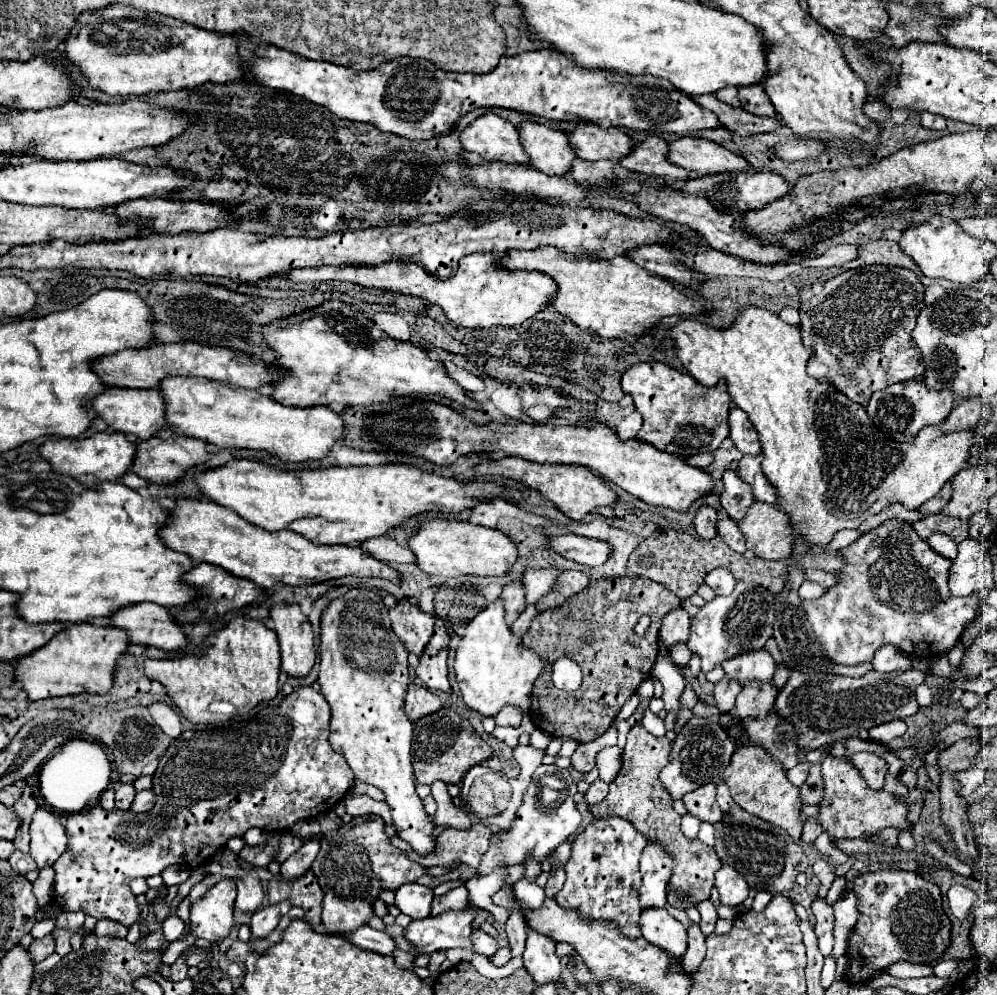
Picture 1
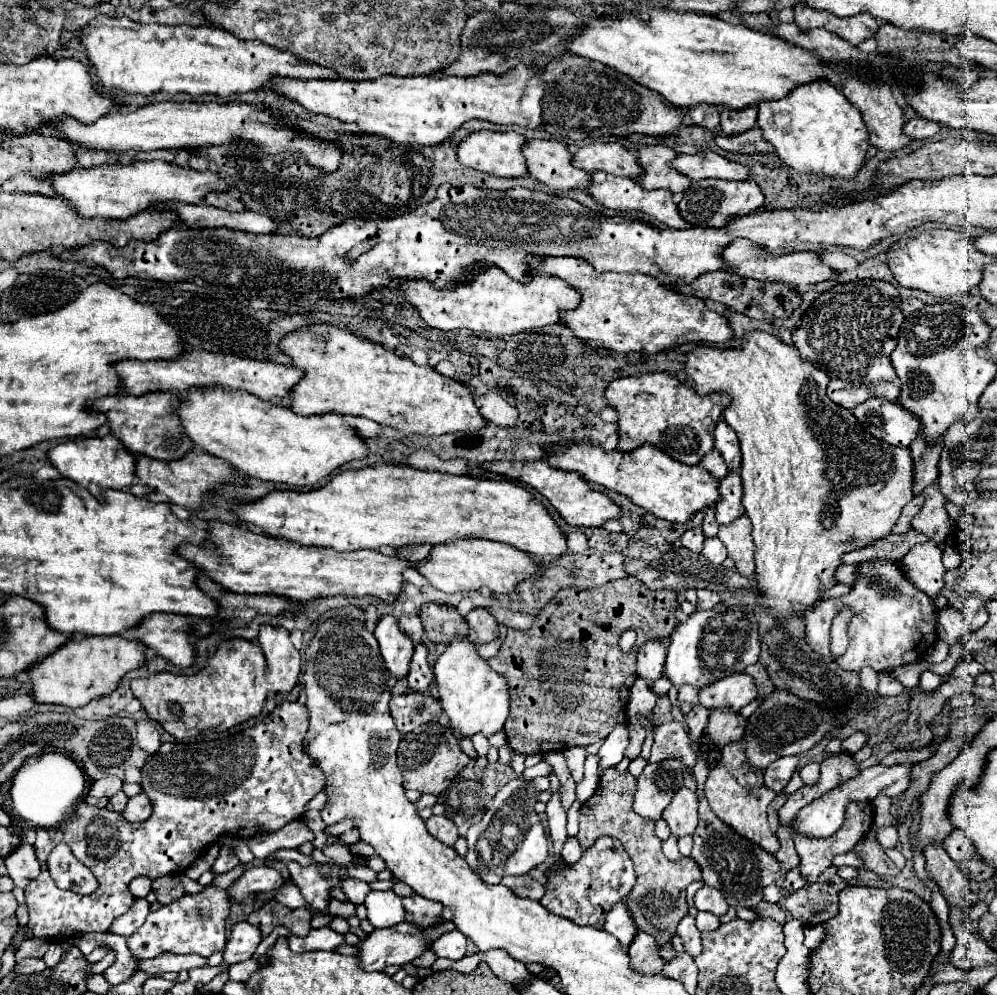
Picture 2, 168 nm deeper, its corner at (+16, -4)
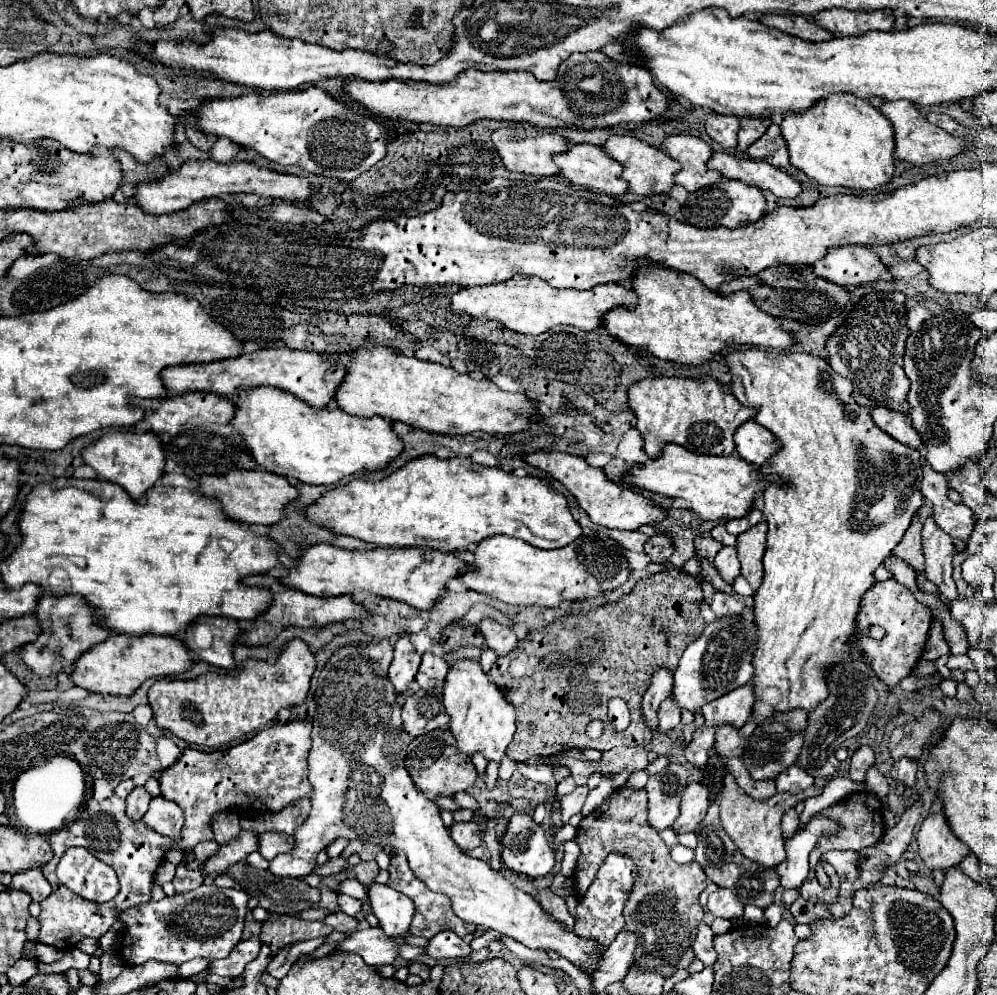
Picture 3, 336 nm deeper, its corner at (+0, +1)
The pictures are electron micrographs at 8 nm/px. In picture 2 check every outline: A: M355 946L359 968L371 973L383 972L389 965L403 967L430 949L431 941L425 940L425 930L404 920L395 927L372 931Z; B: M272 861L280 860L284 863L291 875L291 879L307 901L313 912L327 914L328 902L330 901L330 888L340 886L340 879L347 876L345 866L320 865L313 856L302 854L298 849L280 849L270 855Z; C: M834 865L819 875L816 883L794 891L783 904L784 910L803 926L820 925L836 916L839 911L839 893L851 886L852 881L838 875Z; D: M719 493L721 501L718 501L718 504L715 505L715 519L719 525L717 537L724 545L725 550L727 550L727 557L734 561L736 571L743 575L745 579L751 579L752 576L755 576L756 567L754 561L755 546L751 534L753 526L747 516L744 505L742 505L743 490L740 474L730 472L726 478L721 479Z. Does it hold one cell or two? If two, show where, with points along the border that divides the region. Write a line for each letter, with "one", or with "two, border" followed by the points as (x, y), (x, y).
A: one
B: one
C: one
D: two, border (746, 514), (742, 514), (726, 525), (719, 526)

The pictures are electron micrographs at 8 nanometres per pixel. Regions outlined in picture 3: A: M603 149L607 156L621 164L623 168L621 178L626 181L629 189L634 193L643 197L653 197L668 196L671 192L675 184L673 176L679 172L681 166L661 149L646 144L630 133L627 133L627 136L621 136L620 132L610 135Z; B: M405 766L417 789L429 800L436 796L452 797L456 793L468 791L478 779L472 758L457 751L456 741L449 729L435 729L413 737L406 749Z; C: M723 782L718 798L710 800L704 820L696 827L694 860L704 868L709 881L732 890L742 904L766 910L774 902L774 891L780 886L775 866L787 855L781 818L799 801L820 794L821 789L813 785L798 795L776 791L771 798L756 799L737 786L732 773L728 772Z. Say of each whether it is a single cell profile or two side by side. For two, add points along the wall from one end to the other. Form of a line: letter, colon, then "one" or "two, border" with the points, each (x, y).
A: one
B: one
C: two, border (718, 798), (720, 825), (736, 847), (750, 860), (768, 868), (774, 867)

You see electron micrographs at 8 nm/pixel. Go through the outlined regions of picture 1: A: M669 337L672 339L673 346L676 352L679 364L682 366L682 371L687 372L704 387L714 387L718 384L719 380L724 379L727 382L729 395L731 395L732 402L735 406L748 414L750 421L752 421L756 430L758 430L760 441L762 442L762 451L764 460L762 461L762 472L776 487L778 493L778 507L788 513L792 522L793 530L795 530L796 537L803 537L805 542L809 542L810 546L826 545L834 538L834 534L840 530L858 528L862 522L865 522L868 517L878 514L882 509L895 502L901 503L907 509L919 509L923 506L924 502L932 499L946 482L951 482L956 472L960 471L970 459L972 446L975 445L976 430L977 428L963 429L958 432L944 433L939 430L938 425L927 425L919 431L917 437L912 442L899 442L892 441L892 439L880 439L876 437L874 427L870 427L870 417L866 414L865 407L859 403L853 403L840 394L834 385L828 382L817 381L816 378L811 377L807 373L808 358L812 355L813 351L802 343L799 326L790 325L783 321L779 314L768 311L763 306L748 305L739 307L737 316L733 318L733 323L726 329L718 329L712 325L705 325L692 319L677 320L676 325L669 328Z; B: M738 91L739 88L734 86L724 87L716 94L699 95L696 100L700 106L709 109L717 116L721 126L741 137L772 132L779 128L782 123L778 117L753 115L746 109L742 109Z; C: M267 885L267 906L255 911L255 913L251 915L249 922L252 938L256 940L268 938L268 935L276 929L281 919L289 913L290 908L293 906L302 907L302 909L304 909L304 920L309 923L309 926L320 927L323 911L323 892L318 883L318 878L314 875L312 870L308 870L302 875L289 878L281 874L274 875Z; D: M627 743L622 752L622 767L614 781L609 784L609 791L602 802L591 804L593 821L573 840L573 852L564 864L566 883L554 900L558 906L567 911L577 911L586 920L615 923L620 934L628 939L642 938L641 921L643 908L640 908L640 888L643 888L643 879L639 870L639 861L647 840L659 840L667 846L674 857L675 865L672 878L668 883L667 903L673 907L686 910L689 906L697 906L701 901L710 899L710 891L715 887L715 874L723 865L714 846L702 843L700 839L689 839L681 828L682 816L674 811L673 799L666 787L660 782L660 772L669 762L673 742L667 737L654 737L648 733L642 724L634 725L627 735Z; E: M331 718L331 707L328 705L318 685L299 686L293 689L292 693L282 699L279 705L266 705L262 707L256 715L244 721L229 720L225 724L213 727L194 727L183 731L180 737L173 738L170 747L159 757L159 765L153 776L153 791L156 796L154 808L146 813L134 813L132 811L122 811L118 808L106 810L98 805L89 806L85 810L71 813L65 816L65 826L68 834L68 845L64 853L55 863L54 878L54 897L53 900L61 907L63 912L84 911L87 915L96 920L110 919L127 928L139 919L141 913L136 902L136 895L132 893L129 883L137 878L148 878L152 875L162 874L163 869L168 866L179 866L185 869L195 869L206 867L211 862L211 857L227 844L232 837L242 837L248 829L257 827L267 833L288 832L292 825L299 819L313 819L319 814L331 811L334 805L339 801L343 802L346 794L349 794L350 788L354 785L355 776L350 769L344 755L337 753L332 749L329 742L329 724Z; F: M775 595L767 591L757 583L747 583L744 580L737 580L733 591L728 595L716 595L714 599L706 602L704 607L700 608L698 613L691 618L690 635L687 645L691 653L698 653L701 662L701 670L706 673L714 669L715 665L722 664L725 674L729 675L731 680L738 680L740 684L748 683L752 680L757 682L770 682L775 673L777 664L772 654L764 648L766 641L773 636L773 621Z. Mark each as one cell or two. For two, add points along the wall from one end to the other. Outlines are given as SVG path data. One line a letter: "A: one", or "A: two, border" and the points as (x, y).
A: one
B: two, border (716, 94), (715, 96), (720, 101), (733, 106), (740, 106)
C: two, border (267, 903), (275, 903), (287, 899), (292, 906)
D: two, border (594, 818), (608, 814), (622, 816), (646, 840)
E: one
F: two, border (763, 648), (735, 654), (721, 663)

